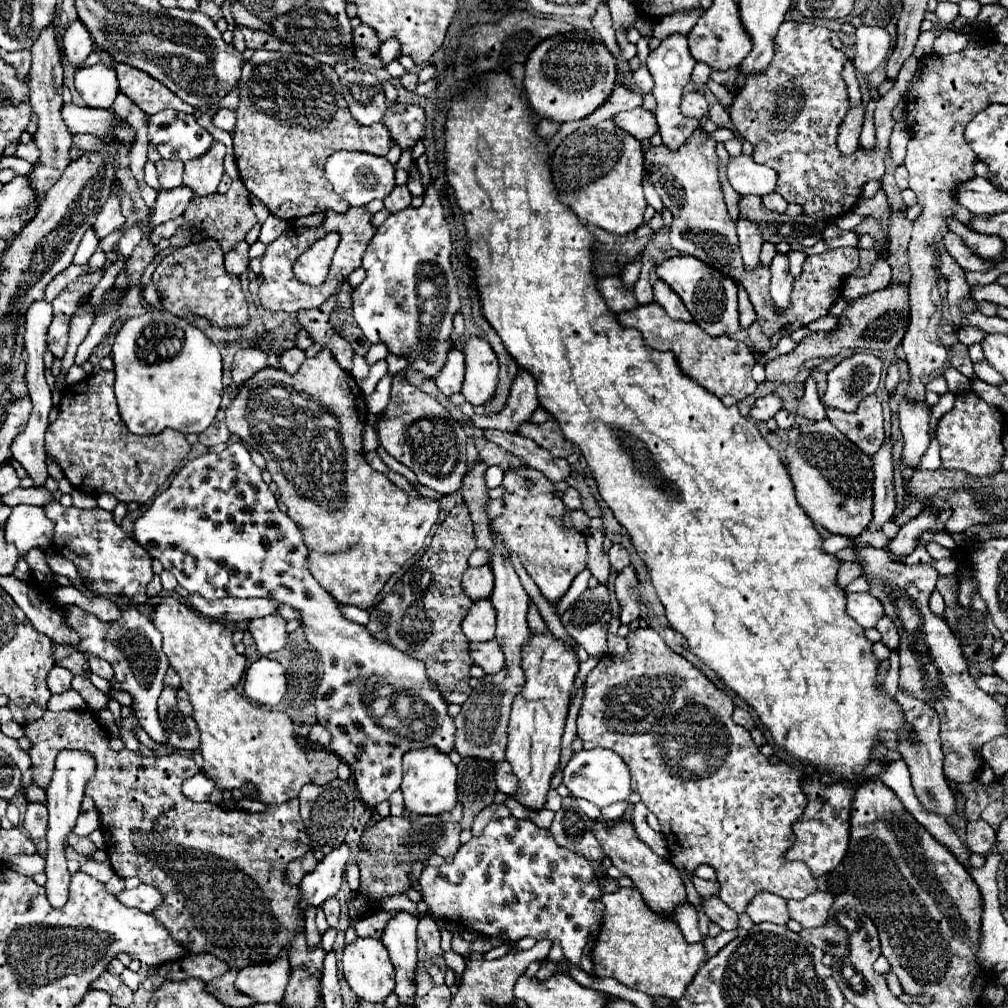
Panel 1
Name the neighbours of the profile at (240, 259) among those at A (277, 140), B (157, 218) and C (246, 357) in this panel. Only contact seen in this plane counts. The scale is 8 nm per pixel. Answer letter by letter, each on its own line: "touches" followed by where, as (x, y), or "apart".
A: apart
B: apart
C: apart

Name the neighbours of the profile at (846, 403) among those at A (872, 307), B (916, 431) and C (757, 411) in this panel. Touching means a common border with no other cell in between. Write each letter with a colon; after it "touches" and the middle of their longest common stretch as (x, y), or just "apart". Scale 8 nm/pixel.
A: touches (866, 350)
B: apart
C: apart

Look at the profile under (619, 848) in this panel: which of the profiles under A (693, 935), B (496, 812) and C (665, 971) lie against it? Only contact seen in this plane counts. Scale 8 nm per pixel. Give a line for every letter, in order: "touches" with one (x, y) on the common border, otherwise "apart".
A: touches (677, 910)
B: apart
C: touches (648, 906)

